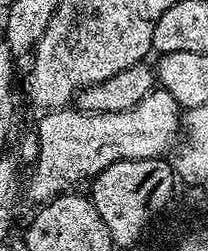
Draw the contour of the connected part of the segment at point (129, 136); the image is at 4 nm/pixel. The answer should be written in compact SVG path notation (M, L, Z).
M163 88L153 89L126 112L89 114L79 108L61 108L49 110L43 117L34 133L36 171L28 182L36 204L79 187L76 185L83 178L91 180L115 162L171 155L177 145L176 137L179 139L182 134L182 108Z

